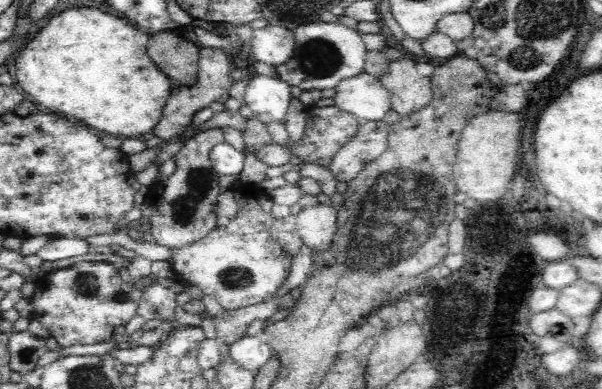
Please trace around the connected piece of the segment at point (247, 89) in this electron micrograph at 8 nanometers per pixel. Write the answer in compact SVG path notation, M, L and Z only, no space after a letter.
M253 73L239 91L244 94L244 104L253 111L252 117L264 123L284 123L292 99L290 87L280 78Z

